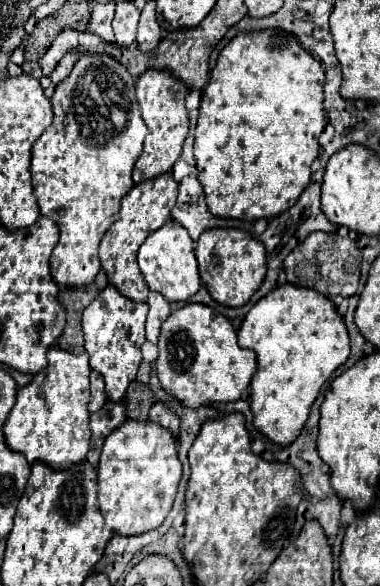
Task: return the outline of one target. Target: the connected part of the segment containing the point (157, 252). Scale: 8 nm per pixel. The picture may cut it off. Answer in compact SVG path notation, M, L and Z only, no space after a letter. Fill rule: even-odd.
M173 218L145 238L145 242L139 248L137 260L139 260L139 270L145 276L149 290L163 294L169 302L189 300L201 288L201 276L199 276L199 268L197 268L193 240L191 240L189 232Z

